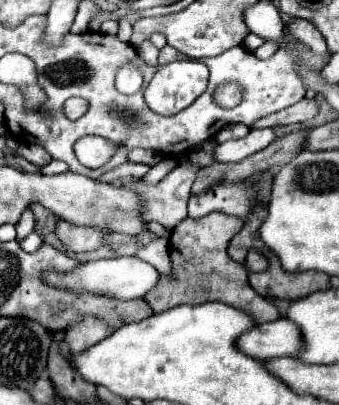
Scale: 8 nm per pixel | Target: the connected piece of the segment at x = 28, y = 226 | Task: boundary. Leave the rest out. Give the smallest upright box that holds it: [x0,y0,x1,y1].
[16,209,34,243]

